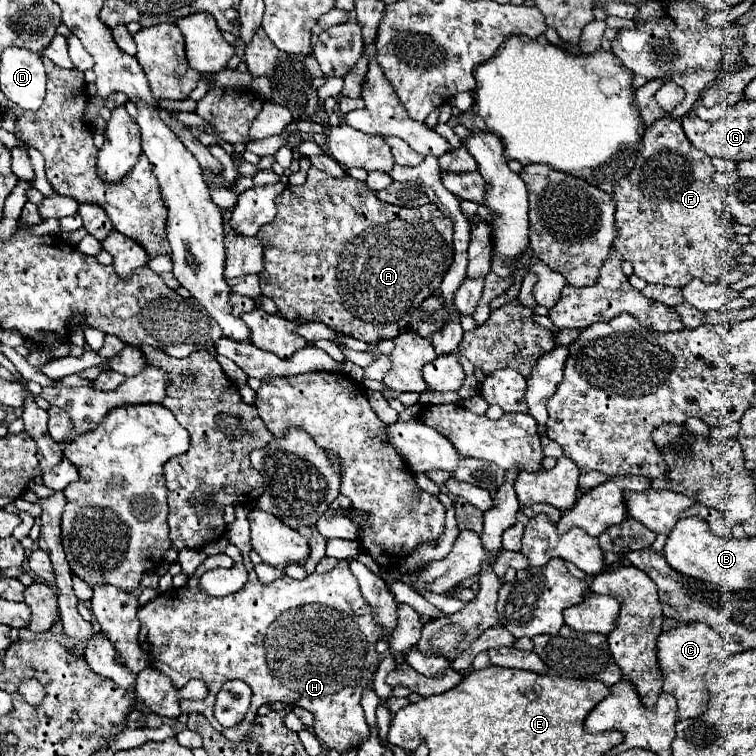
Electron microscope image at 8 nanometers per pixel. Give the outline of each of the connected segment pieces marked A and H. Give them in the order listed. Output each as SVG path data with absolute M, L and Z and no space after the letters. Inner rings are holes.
M311 167L307 173L307 181L299 187L295 185L287 185L285 193L281 195L281 201L277 201L277 217L269 223L261 227L261 233L257 233L257 237L265 243L265 269L259 275L261 281L261 295L269 297L275 301L279 315L283 315L285 319L305 319L305 321L321 321L333 329L337 329L339 333L347 335L347 337L355 337L359 341L365 343L377 343L377 341L385 341L385 339L395 339L407 325L409 319L413 315L413 311L431 295L435 295L439 291L441 285L441 277L445 277L451 261L453 261L453 223L449 221L449 217L445 217L445 213L435 205L435 203L427 203L415 209L407 209L407 207L397 207L397 205L389 205L383 203L375 197L373 191L365 189L363 181L357 181L353 177L345 177L345 179L335 179L329 177L327 173L319 171L317 167Z
M223 553L215 557L207 557L197 567L197 571L189 577L185 587L161 593L159 597L155 597L153 601L149 601L145 607L137 611L141 625L147 627L151 667L167 675L177 689L183 689L189 679L203 679L209 687L207 699L203 701L183 699L179 703L181 711L183 713L203 711L203 715L211 721L211 725L217 731L221 731L223 737L229 739L229 743L239 745L239 743L249 741L249 735L255 725L257 709L261 705L284 702L311 711L315 717L312 726L313 733L326 748L337 749L339 753L343 753L345 749L349 749L349 745L359 745L369 735L369 725L365 723L363 707L359 703L361 689L363 689L363 683L367 685L371 681L373 671L379 665L375 643L381 637L381 629L377 629L377 623L373 621L373 609L369 609L369 603L361 597L357 579L353 577L349 563L341 559L333 571L323 573L323 575L313 573L301 581L295 581L289 575L281 575L271 585L261 585L255 579L257 575L253 571L251 561L245 561L245 567L251 579L243 585L241 591L227 597L213 597L199 589L199 579L203 573L215 567L231 567L231 565L233 565L231 557ZM231 679L245 681L253 689L253 701L247 712L247 718L237 727L225 729L213 717L213 705L221 687Z

